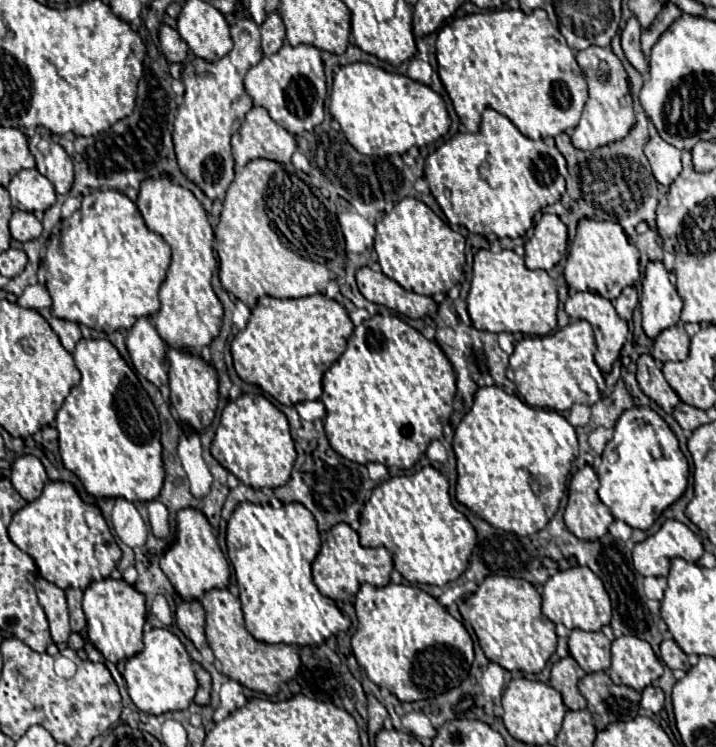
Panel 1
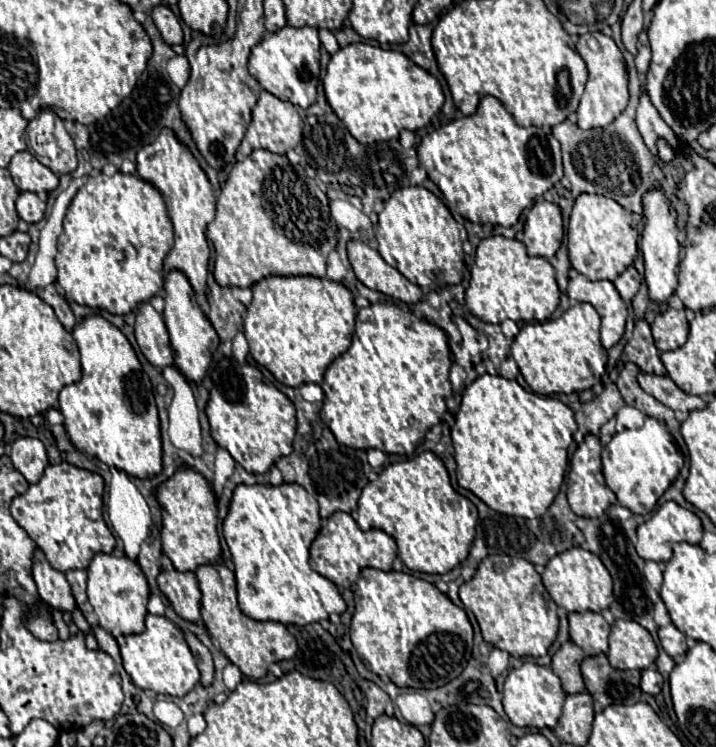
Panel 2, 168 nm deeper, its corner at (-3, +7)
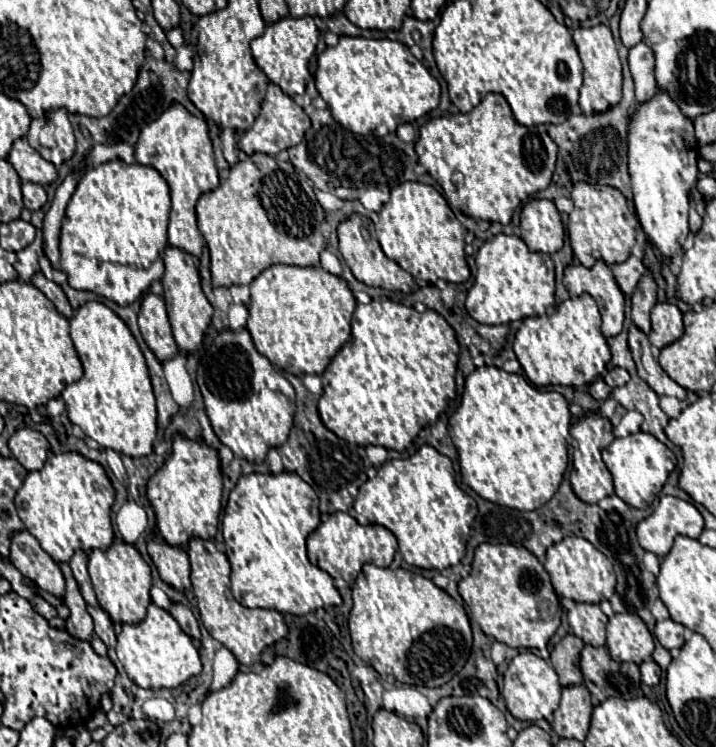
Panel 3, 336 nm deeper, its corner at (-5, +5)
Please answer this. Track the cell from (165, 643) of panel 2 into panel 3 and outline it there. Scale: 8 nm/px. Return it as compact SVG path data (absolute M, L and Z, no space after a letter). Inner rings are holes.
M153 603L149 605L143 623L121 625L121 633L117 635L117 657L129 679L143 689L175 689L201 673L201 659L191 637L181 631L167 611L155 607Z

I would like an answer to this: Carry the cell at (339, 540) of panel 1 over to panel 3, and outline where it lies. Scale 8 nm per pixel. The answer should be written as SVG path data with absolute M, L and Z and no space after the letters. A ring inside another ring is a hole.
M333 513L329 515L307 539L307 551L309 557L317 561L317 565L327 571L333 579L345 579L347 583L353 583L359 575L361 565L373 563L377 567L389 567L395 551L397 551L397 539L391 531L387 531L381 525L359 525L349 513Z

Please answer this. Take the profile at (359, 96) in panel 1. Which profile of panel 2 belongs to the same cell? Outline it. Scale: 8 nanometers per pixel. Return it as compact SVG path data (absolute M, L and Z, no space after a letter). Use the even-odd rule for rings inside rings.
M351 43L351 45L339 49L335 55L331 55L327 73L323 77L323 91L325 91L325 97L331 105L331 109L335 111L335 115L345 123L349 133L365 145L369 143L369 137L373 141L389 141L389 139L397 139L401 129L417 131L421 127L427 127L431 123L431 119L443 107L441 85L429 71L415 65L401 51L381 49L381 47L375 47L369 43Z

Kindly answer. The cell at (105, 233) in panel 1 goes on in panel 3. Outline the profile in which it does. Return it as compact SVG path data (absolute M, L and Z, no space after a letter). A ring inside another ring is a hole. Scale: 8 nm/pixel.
M115 159L87 171L67 205L60 233L61 271L77 291L93 291L105 299L125 307L139 299L153 281L163 277L163 251L167 247L167 225L171 213L171 197L167 181L157 169L139 163L125 165Z

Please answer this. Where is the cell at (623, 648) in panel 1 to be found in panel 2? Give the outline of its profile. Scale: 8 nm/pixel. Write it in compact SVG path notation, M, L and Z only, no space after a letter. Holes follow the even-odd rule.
M617 619L609 633L609 663L615 669L647 669L657 659L651 633L629 619Z

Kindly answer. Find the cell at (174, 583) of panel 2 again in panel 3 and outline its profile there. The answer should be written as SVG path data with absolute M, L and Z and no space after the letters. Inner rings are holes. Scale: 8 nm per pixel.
M149 539L147 541L147 551L151 555L151 561L155 563L161 579L171 585L177 591L191 589L191 567L189 567L189 557L185 549L175 549L159 539Z

